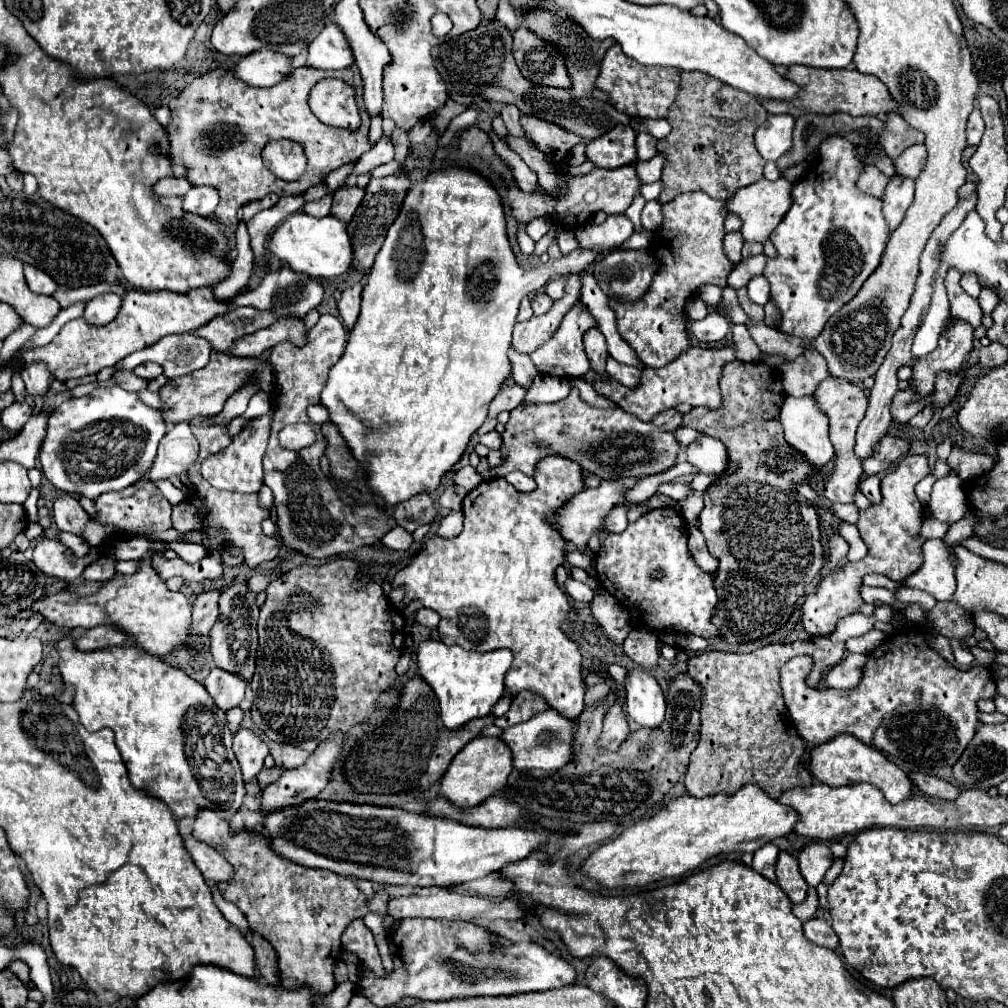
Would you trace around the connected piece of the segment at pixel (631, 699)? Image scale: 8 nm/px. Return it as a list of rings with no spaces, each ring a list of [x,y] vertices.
[[[632,669],[624,681],[628,717],[640,727],[658,727],[664,721],[664,691],[646,669]]]

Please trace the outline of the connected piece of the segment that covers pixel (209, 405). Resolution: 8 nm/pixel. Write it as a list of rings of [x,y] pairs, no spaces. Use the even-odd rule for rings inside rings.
[[[212,353],[210,361],[204,369],[194,371],[194,375],[184,375],[182,379],[172,379],[160,389],[160,399],[164,401],[166,409],[162,411],[166,423],[180,423],[184,419],[192,417],[212,417],[218,415],[226,403],[226,399],[242,389],[246,383],[254,381],[260,391],[270,393],[274,387],[274,367],[262,359],[244,359],[244,357],[234,357],[234,355],[222,355],[222,353]]]

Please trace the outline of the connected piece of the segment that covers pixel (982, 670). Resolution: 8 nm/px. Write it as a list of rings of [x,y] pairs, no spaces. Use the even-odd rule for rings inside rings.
[[[910,627],[910,629],[900,629],[896,635],[888,637],[882,647],[872,651],[868,655],[868,663],[864,667],[864,675],[860,685],[852,689],[810,689],[806,687],[806,677],[810,673],[812,659],[806,655],[800,655],[784,663],[780,671],[780,687],[782,687],[782,697],[786,701],[786,709],[790,713],[790,719],[798,731],[798,735],[812,743],[812,745],[822,745],[840,733],[850,733],[856,739],[860,739],[866,745],[874,745],[874,731],[882,727],[882,719],[890,715],[890,711],[898,711],[898,707],[934,707],[934,711],[942,711],[950,723],[954,723],[954,735],[958,735],[958,755],[966,749],[970,739],[976,733],[978,725],[978,709],[976,701],[978,699],[994,699],[996,695],[996,683],[993,676],[986,667],[973,667],[968,671],[958,671],[952,665],[946,663],[946,659],[936,659],[936,653],[928,647],[924,631],[920,627]],[[916,691],[922,691],[922,697],[916,697]]]

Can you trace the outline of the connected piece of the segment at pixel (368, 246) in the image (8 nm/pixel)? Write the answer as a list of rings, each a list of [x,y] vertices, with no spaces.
[[[406,173],[388,175],[382,179],[370,179],[370,183],[366,187],[366,195],[364,195],[354,219],[348,223],[348,235],[354,245],[354,263],[356,263],[356,267],[360,267],[360,271],[368,271],[372,267],[374,257],[384,243],[390,223],[394,223],[394,219],[398,217],[398,211],[402,209],[402,201],[404,201],[408,189],[410,189],[410,179]]]

